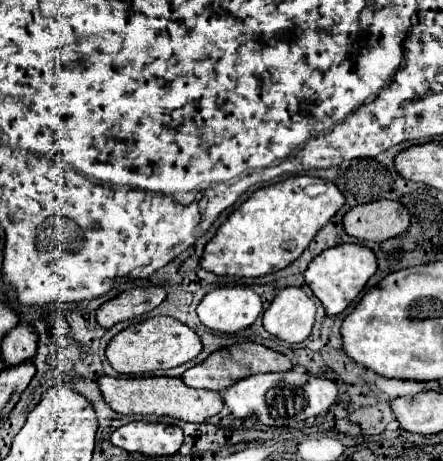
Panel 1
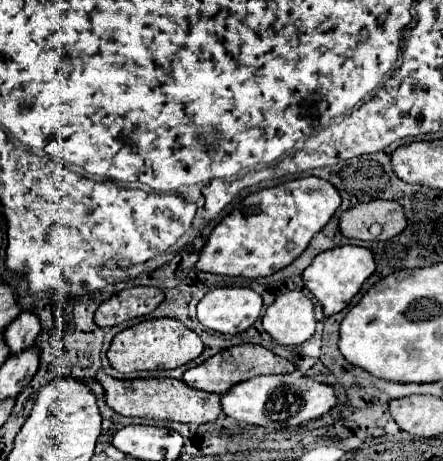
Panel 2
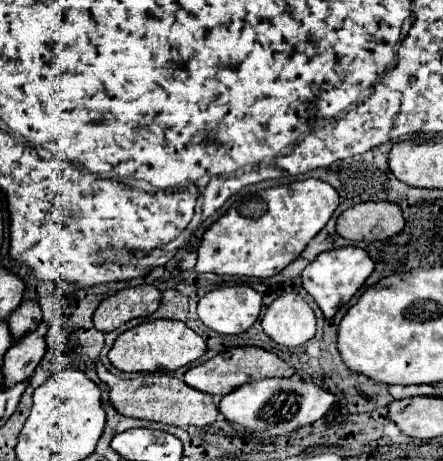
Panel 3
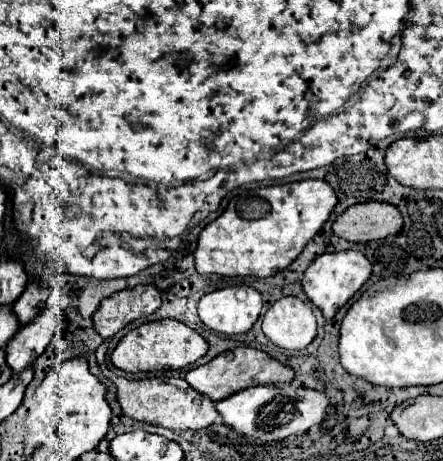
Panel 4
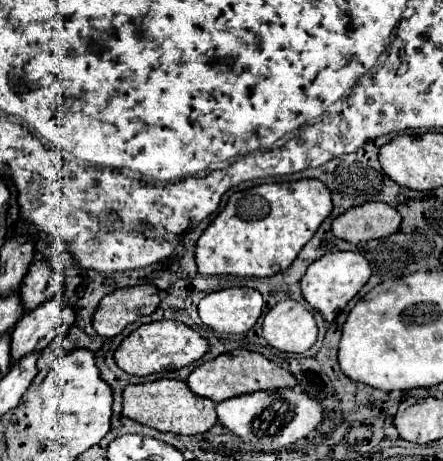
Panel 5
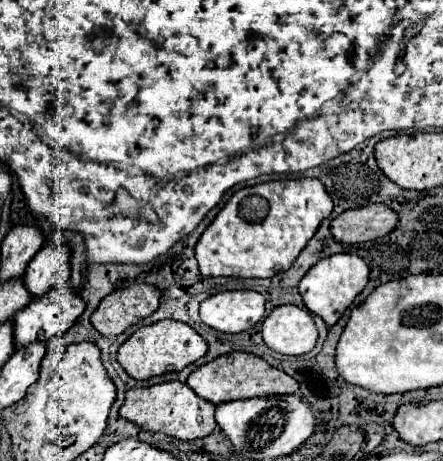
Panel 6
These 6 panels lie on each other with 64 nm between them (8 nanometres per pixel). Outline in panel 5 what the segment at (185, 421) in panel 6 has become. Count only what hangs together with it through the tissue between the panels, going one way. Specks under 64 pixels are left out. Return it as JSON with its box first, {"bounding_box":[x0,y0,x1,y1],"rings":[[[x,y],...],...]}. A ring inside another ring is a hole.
{"bounding_box":[122,378,216,434],"rings":[[[162,378],[146,384],[128,384],[122,392],[122,414],[140,424],[156,428],[160,432],[174,434],[202,434],[216,422],[214,402],[202,396],[196,396],[184,380]]]}

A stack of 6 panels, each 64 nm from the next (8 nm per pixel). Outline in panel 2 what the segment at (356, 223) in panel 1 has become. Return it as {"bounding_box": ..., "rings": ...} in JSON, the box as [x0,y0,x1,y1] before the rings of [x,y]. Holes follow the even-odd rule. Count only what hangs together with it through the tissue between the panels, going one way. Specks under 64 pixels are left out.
{"bounding_box":[340,200,404,240],"rings":[[[370,200],[340,216],[340,232],[356,240],[390,240],[404,228],[404,208],[394,200]]]}

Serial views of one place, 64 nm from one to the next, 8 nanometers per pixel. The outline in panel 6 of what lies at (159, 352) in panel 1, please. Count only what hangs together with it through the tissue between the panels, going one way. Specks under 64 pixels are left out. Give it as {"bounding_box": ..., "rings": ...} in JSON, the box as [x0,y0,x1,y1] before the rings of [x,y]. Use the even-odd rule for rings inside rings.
{"bounding_box":[116,320,208,380],"rings":[[[160,320],[150,326],[138,328],[118,350],[116,360],[120,366],[136,380],[148,380],[152,376],[160,376],[166,372],[180,372],[188,364],[196,362],[206,354],[208,346],[204,338],[184,322],[178,320]]]}

